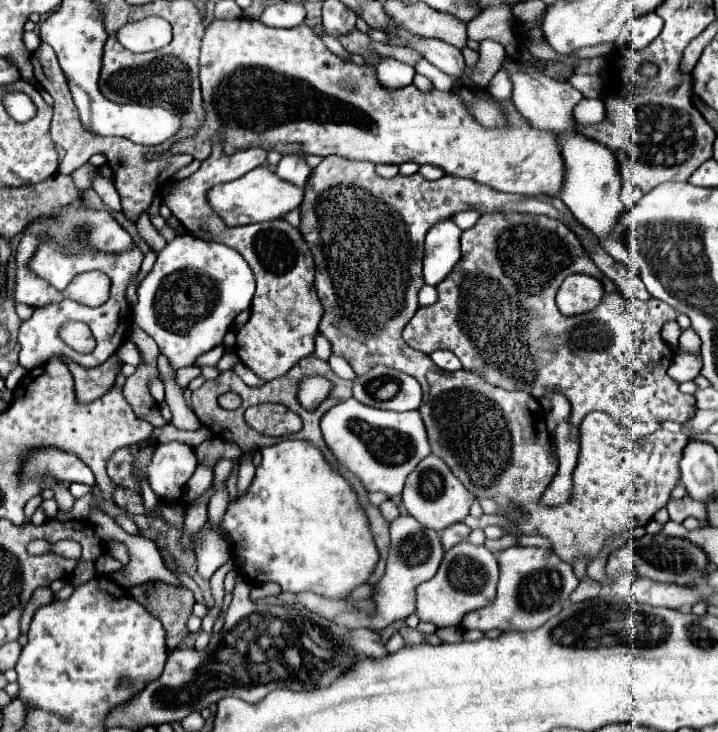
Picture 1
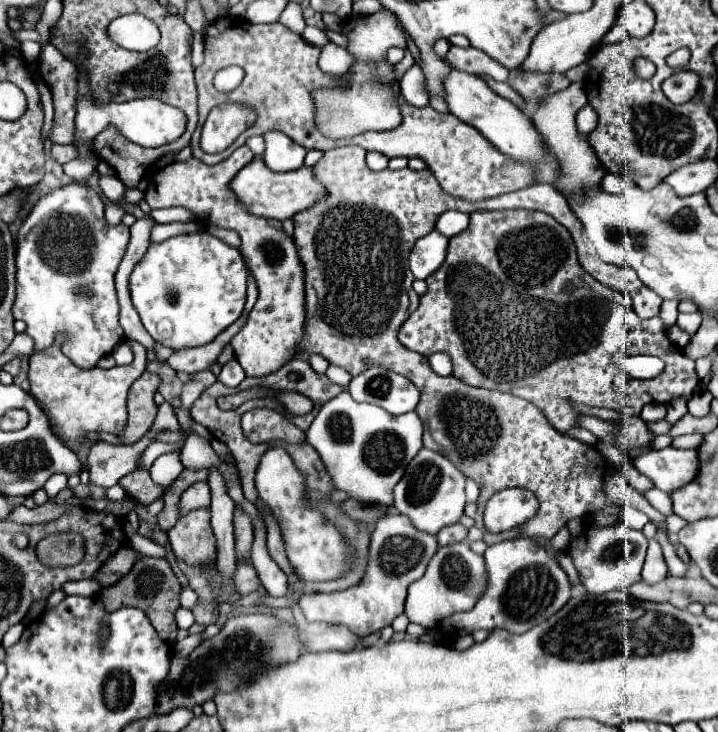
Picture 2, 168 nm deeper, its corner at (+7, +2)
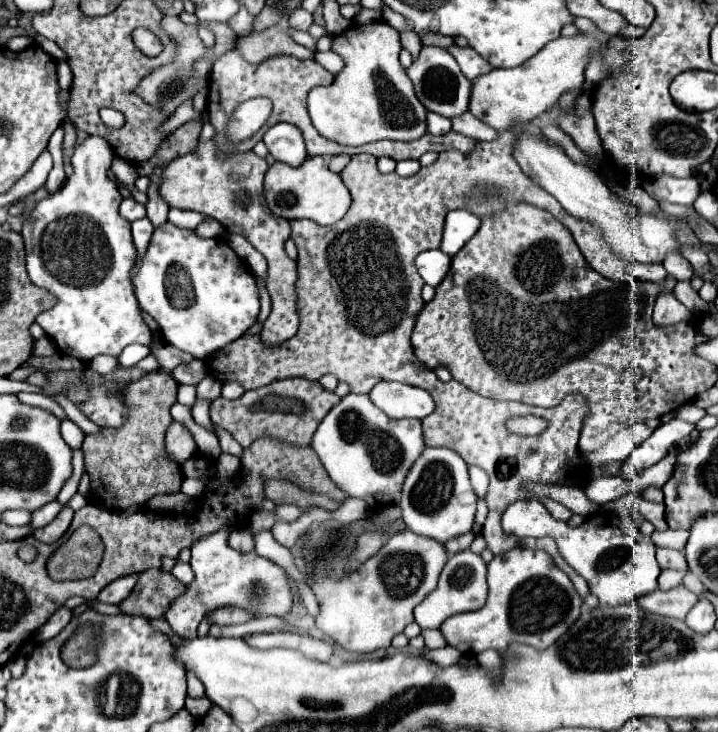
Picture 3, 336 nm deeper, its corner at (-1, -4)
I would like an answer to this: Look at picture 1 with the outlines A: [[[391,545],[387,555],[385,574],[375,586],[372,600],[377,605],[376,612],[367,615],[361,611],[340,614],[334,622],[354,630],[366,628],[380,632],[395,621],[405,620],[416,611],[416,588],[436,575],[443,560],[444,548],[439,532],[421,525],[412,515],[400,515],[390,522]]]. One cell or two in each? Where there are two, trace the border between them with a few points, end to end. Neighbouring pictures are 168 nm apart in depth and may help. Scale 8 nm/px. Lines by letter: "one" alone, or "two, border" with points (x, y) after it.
A: one

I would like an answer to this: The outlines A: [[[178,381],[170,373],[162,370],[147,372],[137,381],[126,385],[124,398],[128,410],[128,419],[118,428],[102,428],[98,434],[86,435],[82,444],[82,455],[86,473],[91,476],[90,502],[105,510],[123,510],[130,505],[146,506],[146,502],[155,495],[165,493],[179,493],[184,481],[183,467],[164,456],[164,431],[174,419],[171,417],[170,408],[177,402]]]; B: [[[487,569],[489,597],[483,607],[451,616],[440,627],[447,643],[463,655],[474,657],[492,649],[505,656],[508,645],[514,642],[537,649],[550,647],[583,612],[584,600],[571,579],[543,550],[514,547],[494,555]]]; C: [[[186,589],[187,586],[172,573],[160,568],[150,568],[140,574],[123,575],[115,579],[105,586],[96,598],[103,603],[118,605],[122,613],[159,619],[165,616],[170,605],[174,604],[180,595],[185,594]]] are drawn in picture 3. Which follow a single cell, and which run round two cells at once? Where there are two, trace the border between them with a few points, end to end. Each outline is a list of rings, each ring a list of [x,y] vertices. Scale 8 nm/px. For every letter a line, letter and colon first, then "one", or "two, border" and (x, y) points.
A: one
B: one
C: two, border (138, 574), (134, 587), (117, 604)

